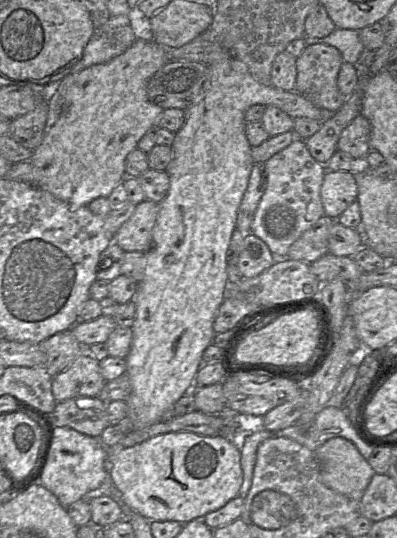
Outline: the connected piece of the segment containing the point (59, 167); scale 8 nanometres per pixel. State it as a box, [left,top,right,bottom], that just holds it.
[29,39,170,210]

